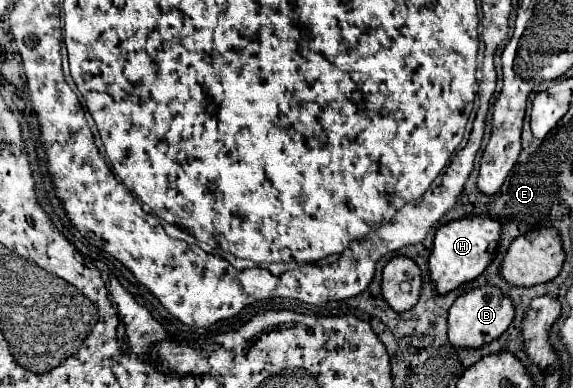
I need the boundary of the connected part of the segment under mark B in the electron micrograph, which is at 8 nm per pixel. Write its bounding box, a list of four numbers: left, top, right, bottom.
[448,285,514,349]

